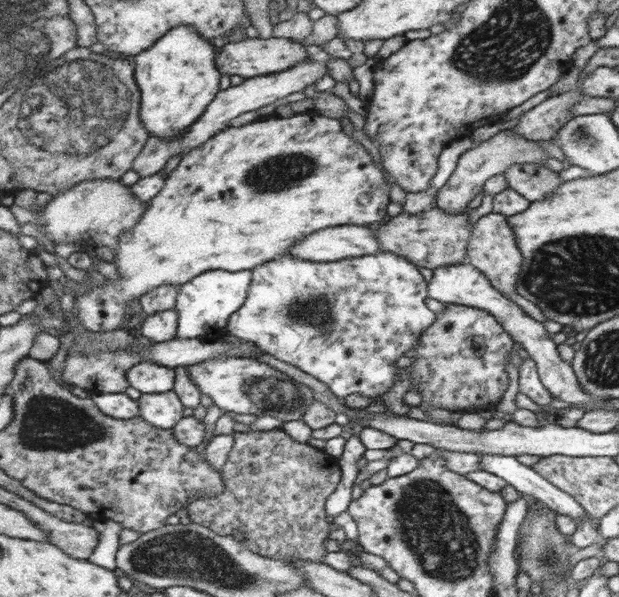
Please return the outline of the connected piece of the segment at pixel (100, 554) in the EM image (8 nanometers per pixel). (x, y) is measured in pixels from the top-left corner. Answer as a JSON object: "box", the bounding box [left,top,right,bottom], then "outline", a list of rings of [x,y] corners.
{"box":[89,518,124,571],"outline":[[[111,518],[102,522],[96,521],[93,527],[99,531],[100,539],[98,547],[89,560],[114,571],[118,568],[117,553],[121,546],[120,534],[124,527],[118,521],[112,521]]]}

